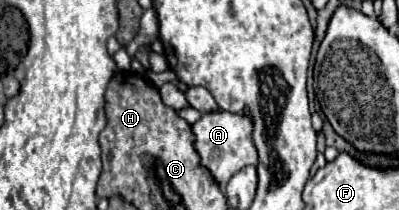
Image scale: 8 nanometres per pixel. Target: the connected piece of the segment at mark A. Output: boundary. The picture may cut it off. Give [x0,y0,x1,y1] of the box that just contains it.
[194,112,258,188]

